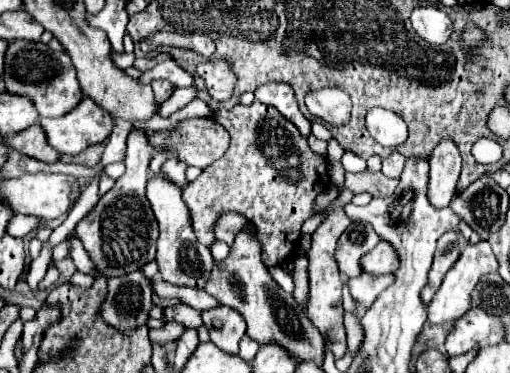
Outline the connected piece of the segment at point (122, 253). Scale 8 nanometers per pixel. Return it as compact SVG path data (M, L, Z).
M131 128L127 138L127 172L115 182L115 186L103 194L93 208L75 228L75 234L83 242L95 270L103 278L123 276L137 268L143 268L155 256L155 242L159 236L157 220L145 196L145 186L149 180L149 162L153 156L153 146L149 146L149 134L141 128Z

